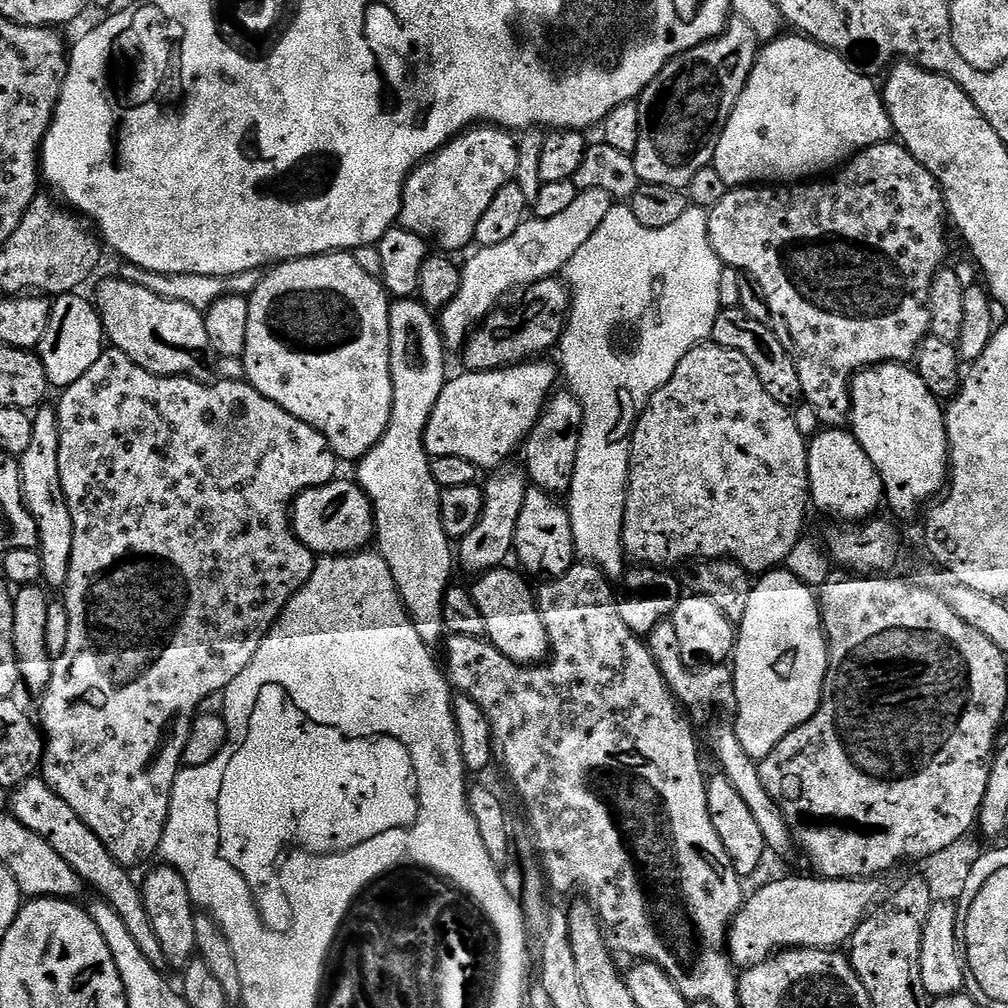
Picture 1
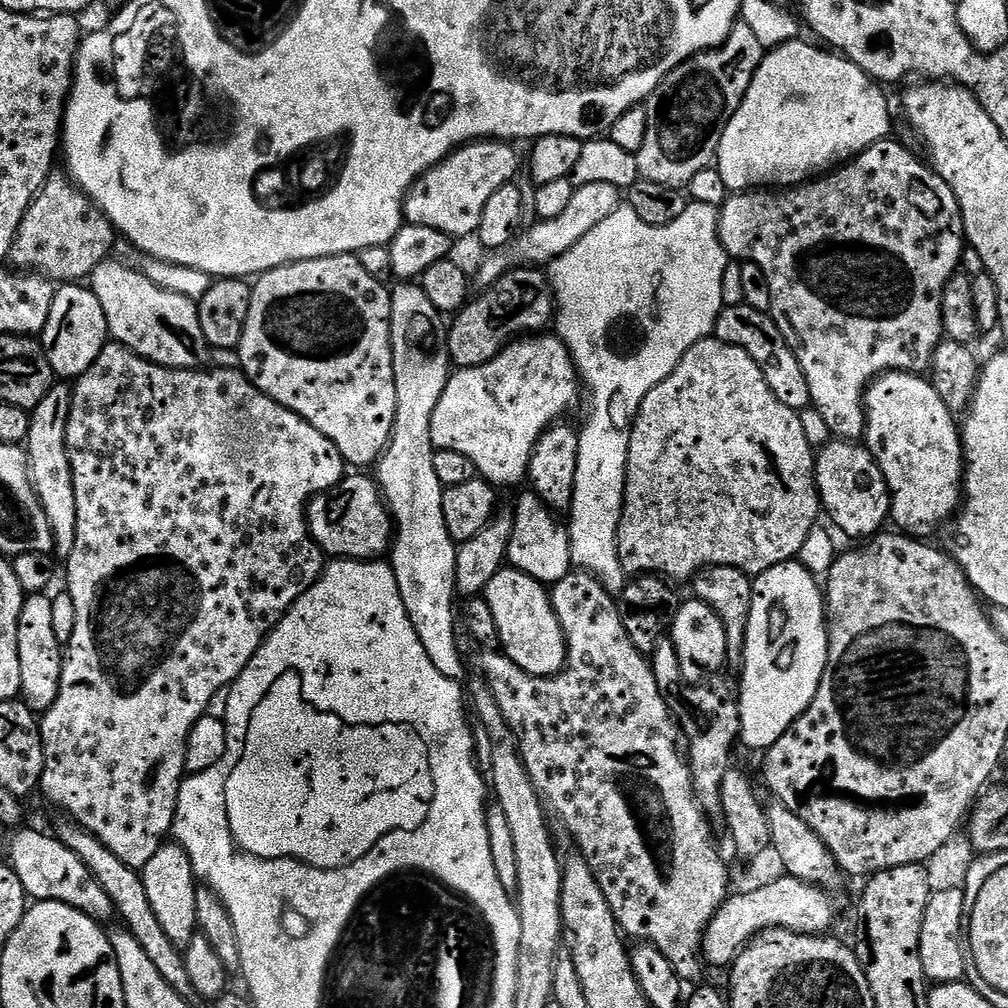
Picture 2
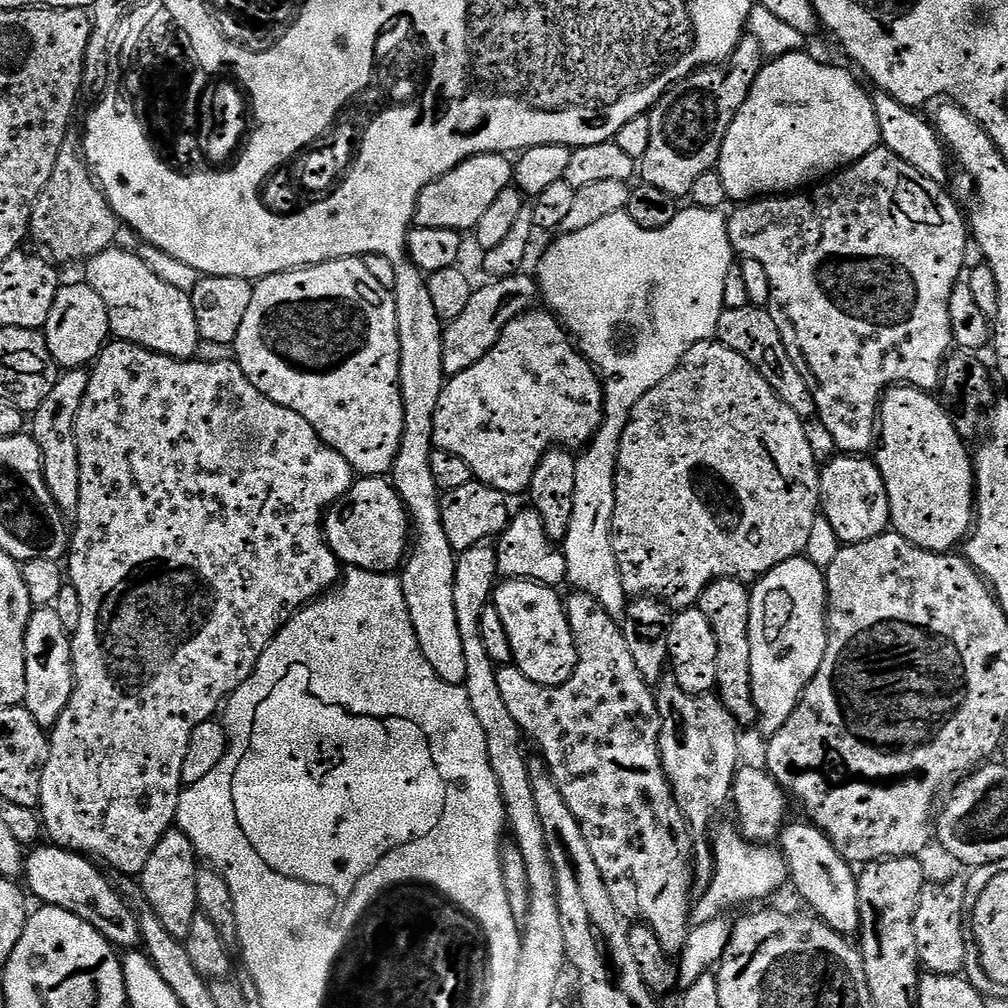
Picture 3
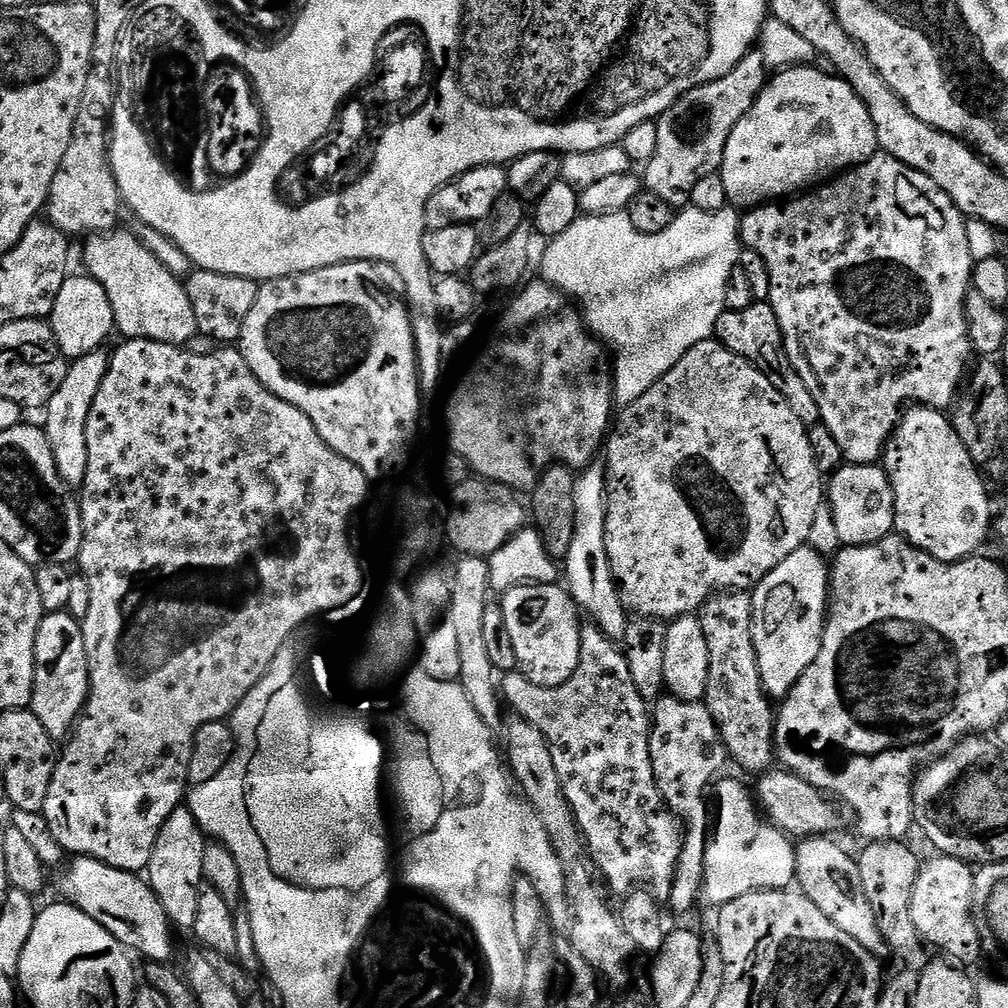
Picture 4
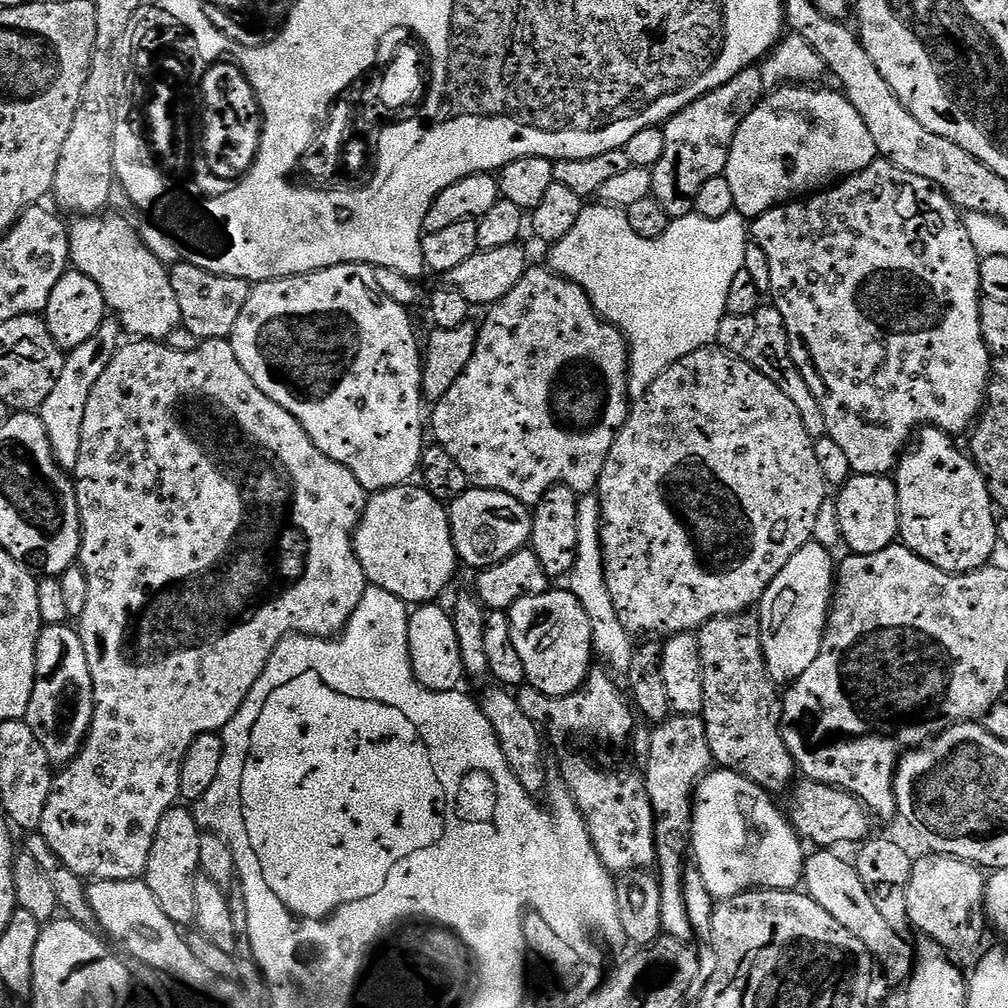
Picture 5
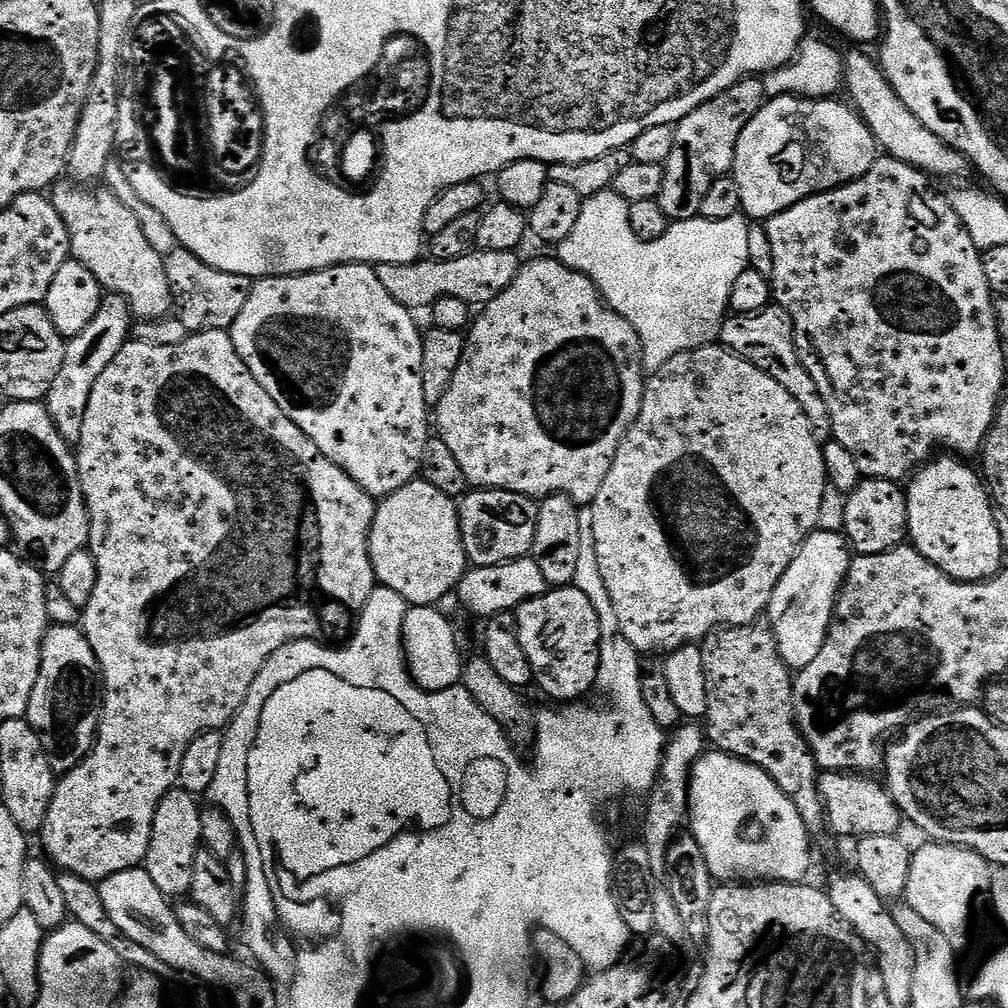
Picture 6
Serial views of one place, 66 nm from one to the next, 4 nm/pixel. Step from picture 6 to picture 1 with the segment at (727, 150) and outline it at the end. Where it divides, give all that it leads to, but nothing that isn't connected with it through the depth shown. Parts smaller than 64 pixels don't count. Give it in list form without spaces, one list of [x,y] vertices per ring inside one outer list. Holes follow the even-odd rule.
[[[729,19],[724,30],[705,44],[694,46],[682,54],[678,54],[656,75],[654,82],[644,88],[638,97],[640,105],[640,129],[638,130],[638,146],[631,153],[634,170],[638,178],[645,184],[670,186],[681,190],[687,189],[690,178],[698,174],[698,170],[711,165],[718,138],[750,78],[750,70],[754,66],[756,56],[762,47],[762,41],[750,30],[744,20]]]

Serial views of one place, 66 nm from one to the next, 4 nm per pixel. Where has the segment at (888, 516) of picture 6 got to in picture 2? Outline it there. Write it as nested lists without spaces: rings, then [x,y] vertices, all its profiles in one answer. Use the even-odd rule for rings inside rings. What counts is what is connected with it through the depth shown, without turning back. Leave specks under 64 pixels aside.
[[[833,439],[826,447],[815,453],[816,489],[820,495],[820,507],[825,517],[829,516],[848,536],[864,536],[872,538],[881,531],[880,528],[890,520],[892,499],[886,486],[886,478],[878,466],[878,462],[863,443],[851,440]]]

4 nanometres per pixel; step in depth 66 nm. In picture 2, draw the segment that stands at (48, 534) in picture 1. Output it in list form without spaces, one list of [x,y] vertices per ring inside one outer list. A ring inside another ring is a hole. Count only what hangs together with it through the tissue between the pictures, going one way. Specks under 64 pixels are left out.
[[[53,383],[52,389],[30,412],[30,430],[26,441],[30,482],[42,502],[42,510],[50,518],[50,526],[56,535],[55,555],[67,558],[74,550],[74,538],[78,526],[78,506],[74,502],[74,478],[70,470],[70,454],[66,446],[66,422],[70,420],[72,388],[67,383]]]

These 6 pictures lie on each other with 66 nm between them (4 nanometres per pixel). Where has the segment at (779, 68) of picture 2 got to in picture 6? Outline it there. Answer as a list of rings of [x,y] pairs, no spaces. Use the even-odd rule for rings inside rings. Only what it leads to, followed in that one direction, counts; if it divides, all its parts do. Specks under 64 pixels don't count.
[[[773,96],[760,107],[758,114],[754,114],[754,118],[750,118],[746,130],[742,130],[742,134],[736,143],[736,153],[734,154],[734,162],[732,163],[732,171],[730,173],[738,182],[738,194],[742,197],[740,207],[743,215],[749,221],[767,222],[774,214],[778,214],[782,210],[802,202],[808,196],[813,196],[819,192],[828,192],[831,188],[839,188],[842,184],[848,184],[852,180],[862,178],[862,174],[866,174],[870,170],[870,166],[878,158],[876,139],[870,134],[868,127],[864,125],[864,120],[859,112],[847,103],[844,103],[845,105],[839,104],[838,101],[839,99],[836,98],[806,100],[803,96]]]

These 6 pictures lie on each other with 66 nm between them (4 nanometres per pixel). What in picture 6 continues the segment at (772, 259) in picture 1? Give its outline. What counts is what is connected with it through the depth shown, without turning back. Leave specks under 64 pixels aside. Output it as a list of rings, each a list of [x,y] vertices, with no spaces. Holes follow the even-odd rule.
[[[884,154],[872,163],[862,178],[831,188],[828,192],[808,196],[802,202],[774,214],[764,224],[770,238],[770,254],[774,254],[774,270],[770,277],[773,301],[790,314],[798,358],[802,358],[802,366],[806,366],[810,378],[814,378],[814,386],[818,386],[818,394],[822,394],[830,410],[832,439],[854,454],[854,462],[858,462],[858,470],[864,478],[907,481],[917,469],[933,459],[936,444],[941,444],[944,447],[941,449],[957,457],[975,457],[983,449],[986,434],[996,417],[1000,395],[1006,391],[1005,341],[996,324],[994,293],[982,270],[984,257],[964,223],[956,216],[951,199],[943,196],[931,183],[935,184],[927,172],[919,172],[914,166]]]

